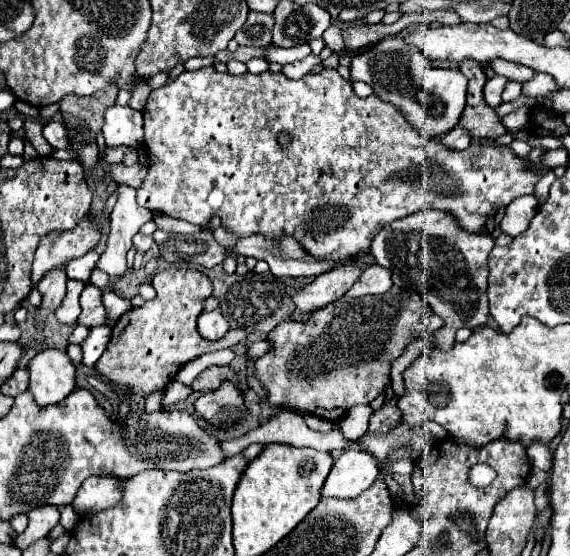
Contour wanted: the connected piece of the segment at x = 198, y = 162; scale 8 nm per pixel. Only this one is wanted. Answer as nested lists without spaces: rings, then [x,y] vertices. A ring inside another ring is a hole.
[[[203,67],[199,71],[183,71],[177,79],[169,79],[163,87],[153,89],[145,107],[143,107],[143,119],[145,119],[145,149],[151,153],[153,165],[147,169],[147,177],[143,185],[137,189],[137,203],[151,209],[151,211],[163,211],[165,215],[173,219],[183,219],[195,225],[207,225],[213,217],[221,217],[223,227],[231,229],[239,237],[247,237],[251,233],[263,233],[271,239],[279,239],[283,235],[293,235],[301,245],[317,259],[331,259],[339,261],[345,257],[353,257],[359,251],[369,251],[369,245],[373,237],[391,221],[411,215],[413,211],[423,209],[437,209],[443,213],[449,213],[457,219],[457,223],[469,231],[479,233],[487,219],[493,217],[499,209],[507,207],[513,199],[521,195],[531,195],[535,191],[535,185],[539,181],[539,173],[531,169],[531,165],[523,159],[519,159],[509,147],[485,147],[481,149],[465,149],[465,151],[451,151],[441,145],[441,139],[425,139],[419,135],[417,129],[413,129],[403,113],[395,109],[393,105],[381,101],[377,95],[369,95],[367,99],[361,99],[353,93],[351,81],[345,81],[335,69],[323,69],[317,75],[305,75],[303,79],[289,79],[283,73],[243,73],[243,75],[231,75],[231,73],[217,73],[213,67]],[[281,131],[291,133],[291,143],[287,149],[283,149],[277,143],[277,135]]]

